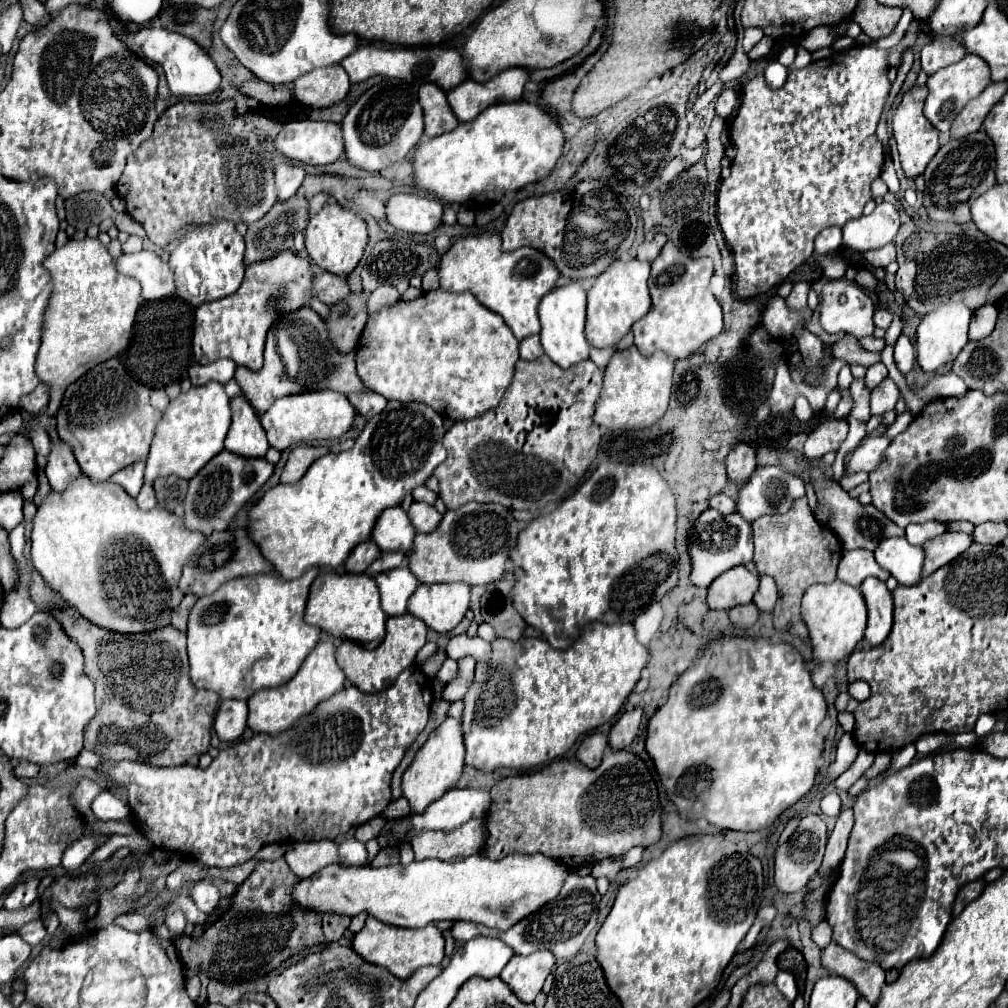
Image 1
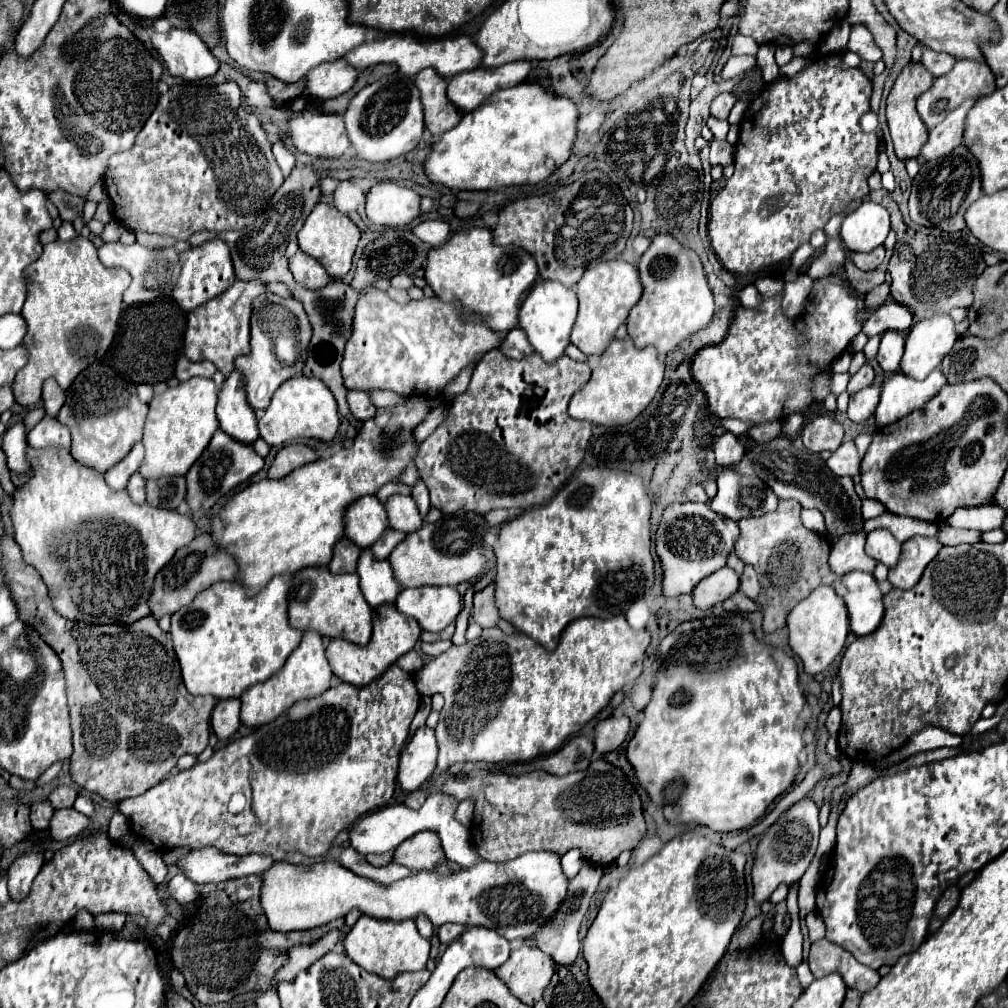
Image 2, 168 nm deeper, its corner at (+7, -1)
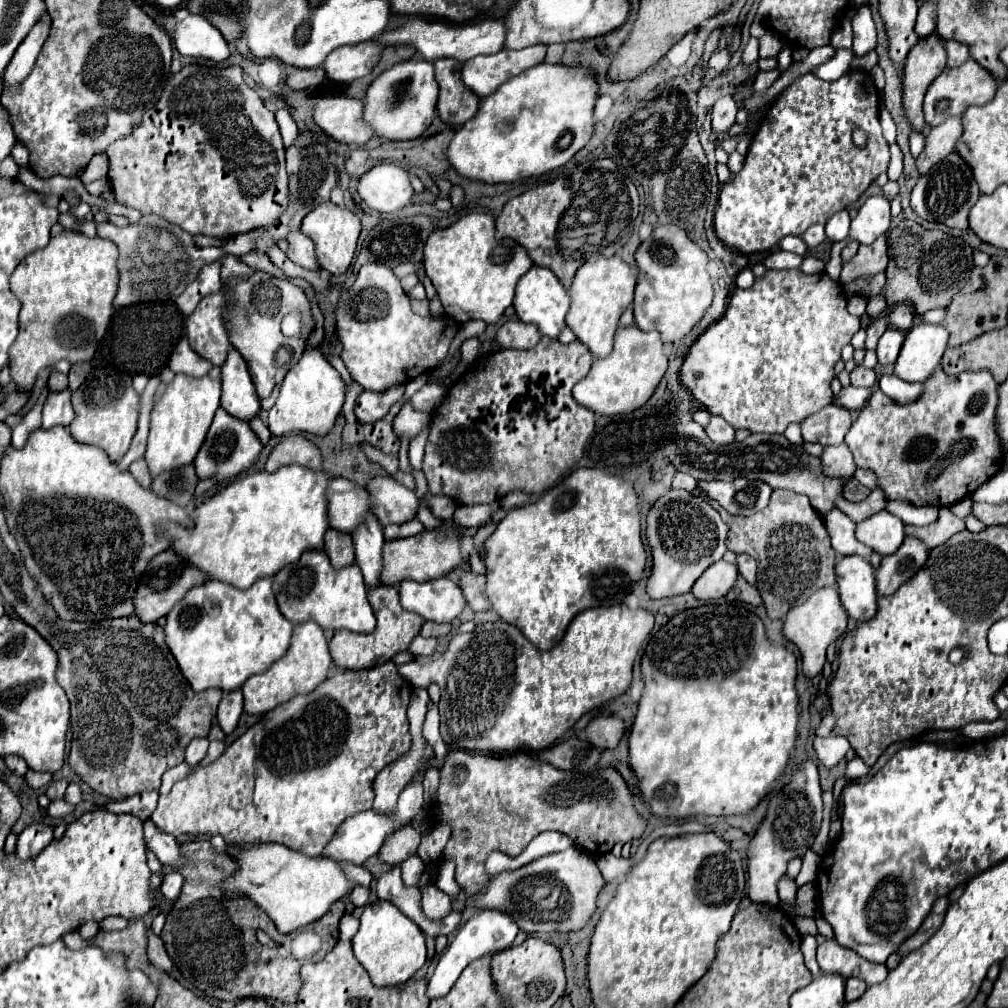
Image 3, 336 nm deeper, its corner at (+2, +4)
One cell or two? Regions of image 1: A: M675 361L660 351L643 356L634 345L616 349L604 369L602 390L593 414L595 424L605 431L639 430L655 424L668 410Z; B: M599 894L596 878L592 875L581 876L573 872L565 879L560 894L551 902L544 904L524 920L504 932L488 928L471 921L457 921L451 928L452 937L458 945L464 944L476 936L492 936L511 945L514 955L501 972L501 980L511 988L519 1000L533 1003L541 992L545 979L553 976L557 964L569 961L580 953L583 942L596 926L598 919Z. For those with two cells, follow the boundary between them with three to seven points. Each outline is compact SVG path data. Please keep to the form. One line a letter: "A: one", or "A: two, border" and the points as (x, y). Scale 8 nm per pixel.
A: one
B: two, border (514, 954), (527, 954), (536, 949), (546, 948), (554, 955), (557, 963)

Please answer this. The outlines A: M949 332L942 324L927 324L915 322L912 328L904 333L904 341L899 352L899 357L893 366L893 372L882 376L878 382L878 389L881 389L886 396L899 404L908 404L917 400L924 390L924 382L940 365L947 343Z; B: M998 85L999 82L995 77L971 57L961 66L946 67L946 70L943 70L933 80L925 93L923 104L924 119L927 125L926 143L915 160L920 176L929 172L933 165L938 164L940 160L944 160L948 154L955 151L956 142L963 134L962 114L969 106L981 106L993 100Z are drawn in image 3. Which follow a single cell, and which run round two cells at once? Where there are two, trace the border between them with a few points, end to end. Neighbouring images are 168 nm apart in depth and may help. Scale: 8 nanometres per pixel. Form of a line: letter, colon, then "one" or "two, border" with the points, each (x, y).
A: two, border (892, 373), (904, 381), (923, 383)
B: two, border (961, 117), (953, 115), (941, 123), (927, 128)

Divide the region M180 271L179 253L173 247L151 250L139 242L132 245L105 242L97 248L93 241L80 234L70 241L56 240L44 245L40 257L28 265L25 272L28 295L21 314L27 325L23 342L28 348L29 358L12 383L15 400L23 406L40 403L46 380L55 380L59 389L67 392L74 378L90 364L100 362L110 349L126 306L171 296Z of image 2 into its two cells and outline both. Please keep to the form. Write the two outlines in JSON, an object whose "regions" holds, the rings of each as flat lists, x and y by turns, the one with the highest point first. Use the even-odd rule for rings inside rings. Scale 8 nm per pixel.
{"regions":[[[77,234,70,241,56,240,44,245,40,257,26,268,25,278,28,295,21,314,27,325,23,342,28,348,29,358,28,364,16,374,11,388,20,405,33,406,43,400,46,380,55,380,59,389,67,392,81,371,104,357,119,332,121,315,126,308,123,296,132,282,132,276,125,269,104,266,94,242]],[[105,242,98,248,98,255,104,266,125,269,132,276,132,282,123,296,126,306,171,296,181,271,179,253,173,247,151,250,139,242,133,242,132,245,122,244,122,242]]]}

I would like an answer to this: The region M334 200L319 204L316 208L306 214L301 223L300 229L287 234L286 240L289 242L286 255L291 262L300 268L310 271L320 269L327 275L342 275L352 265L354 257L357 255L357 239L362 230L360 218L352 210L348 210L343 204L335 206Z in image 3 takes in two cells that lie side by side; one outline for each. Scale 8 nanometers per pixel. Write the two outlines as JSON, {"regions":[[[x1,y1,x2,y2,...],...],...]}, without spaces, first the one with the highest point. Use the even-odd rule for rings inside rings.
{"regions":[[[334,200,319,204,309,211,303,218,300,226,301,232,305,234,315,246,315,257,321,272,327,275,342,275,352,265,354,257,357,255,357,239,362,230,360,218,352,210,348,210,343,204,335,206]],[[300,229,289,232,286,240,289,242,286,255,291,262,310,271,319,269,315,257,315,246]]]}

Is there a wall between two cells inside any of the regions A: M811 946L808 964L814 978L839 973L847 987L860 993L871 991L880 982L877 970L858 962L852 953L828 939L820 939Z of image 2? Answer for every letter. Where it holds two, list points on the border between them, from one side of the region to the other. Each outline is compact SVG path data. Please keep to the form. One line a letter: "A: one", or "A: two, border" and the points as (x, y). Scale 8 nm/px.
A: one

